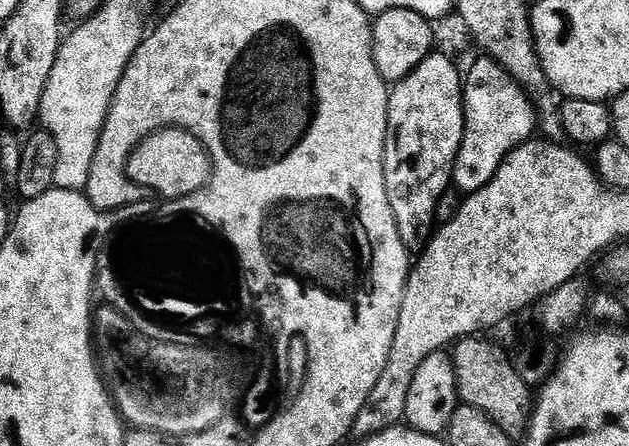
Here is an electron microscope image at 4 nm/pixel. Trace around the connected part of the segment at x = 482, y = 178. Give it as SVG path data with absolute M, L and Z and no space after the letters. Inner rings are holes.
M479 57L471 71L466 71L463 83L463 115L467 123L463 129L463 143L455 157L453 186L463 190L464 195L489 184L508 154L528 141L534 135L531 133L537 130L537 110L526 89L500 62Z

